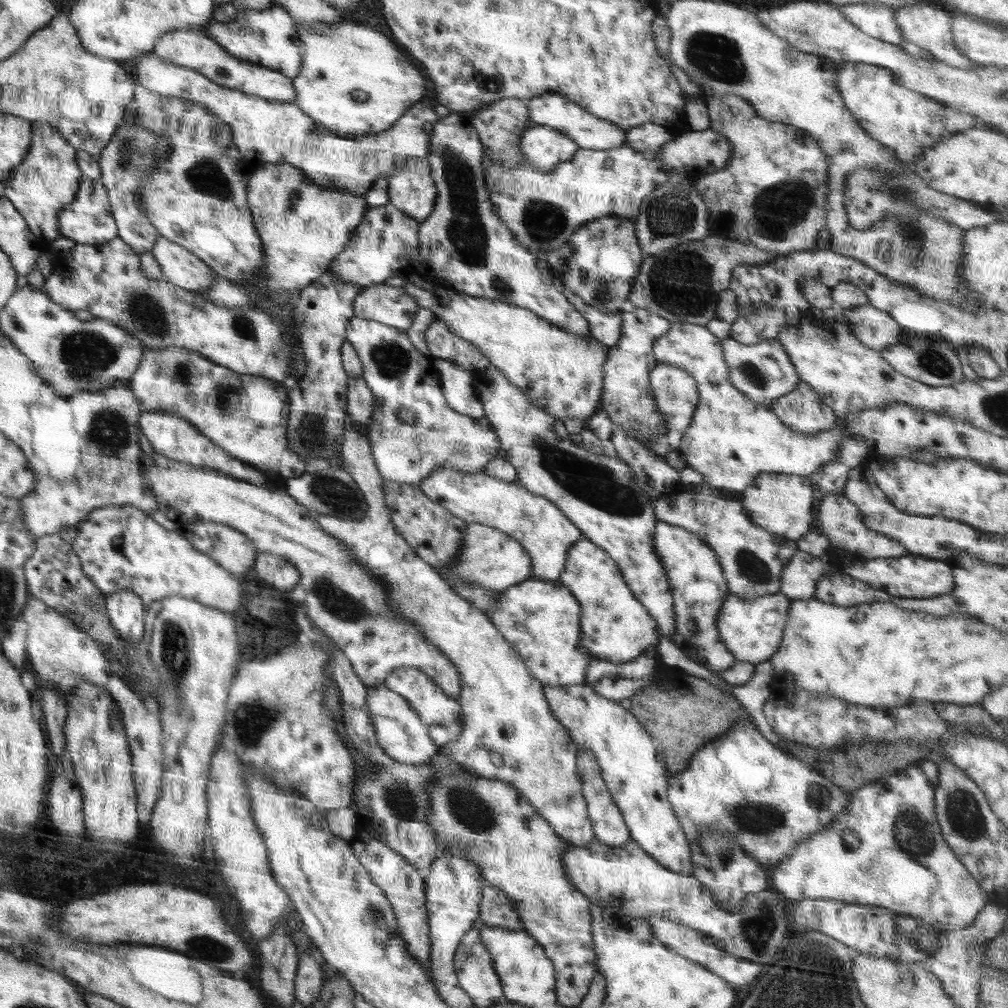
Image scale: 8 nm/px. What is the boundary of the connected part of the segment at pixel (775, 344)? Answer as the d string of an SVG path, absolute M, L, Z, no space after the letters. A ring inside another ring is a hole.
M732 337L723 339L721 342L723 357L730 370L730 382L734 388L738 388L746 398L754 400L758 404L771 406L780 396L792 392L796 384L800 382L798 373L788 353L784 351L782 343L777 337L760 341L758 344L745 345L736 342Z

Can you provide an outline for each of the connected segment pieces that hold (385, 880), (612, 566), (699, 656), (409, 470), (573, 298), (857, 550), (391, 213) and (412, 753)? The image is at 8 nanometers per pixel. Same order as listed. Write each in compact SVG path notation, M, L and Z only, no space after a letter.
M380 840L366 842L352 841L354 855L368 871L370 879L384 891L398 920L401 938L407 943L408 952L420 963L428 963L431 952L430 926L426 905L426 881L424 873L394 849L388 848Z
M583 537L568 550L566 565L557 579L558 584L568 588L580 603L582 618L580 620L580 644L600 660L620 664L630 662L644 654L648 648L658 645L658 630L656 619L648 609L640 603L634 593L628 588L618 564L608 556L604 548L596 546L591 540Z
M658 521L652 543L668 575L668 586L674 599L676 634L672 642L688 656L708 670L715 672L730 668L737 658L732 656L724 641L720 640L716 620L722 604L728 598L729 588L716 553L696 533L686 527Z
M354 316L347 322L346 341L352 344L360 357L364 381L374 397L372 418L366 436L369 438L371 454L382 479L401 485L420 485L422 480L426 480L435 471L433 469L450 468L466 474L478 473L500 456L502 451L499 439L488 419L484 416L475 419L454 412L447 405L433 359L418 351L406 332L375 320Z
M557 286L560 292L566 295L566 298L574 308L580 312L583 317L588 320L590 325L590 334L594 339L598 340L600 344L606 344L611 347L618 342L621 335L622 328L622 314L621 312L614 312L614 314L604 314L592 306L588 306L580 296L576 296L570 288L564 286Z
M828 494L820 499L818 516L822 522L822 530L828 536L831 547L845 549L853 554L862 556L862 559L893 558L908 555L908 549L897 540L888 538L885 534L869 529L863 522L863 515L850 500L843 494Z
M390 203L368 208L344 249L332 259L328 269L338 280L364 287L383 283L393 276L414 274L416 265L420 263L419 223Z
M384 683L367 688L366 705L376 728L378 744L390 758L406 764L422 765L439 752L438 746L430 738L428 728L409 706L408 700L388 689Z

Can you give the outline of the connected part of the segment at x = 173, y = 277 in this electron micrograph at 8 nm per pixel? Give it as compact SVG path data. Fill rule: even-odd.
M160 237L151 251L165 280L189 291L212 288L215 272L188 249Z

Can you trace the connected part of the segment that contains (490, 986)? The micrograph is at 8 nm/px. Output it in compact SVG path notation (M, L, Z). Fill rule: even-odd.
M470 930L454 953L454 969L459 986L477 1007L490 1007L503 1001L502 982L495 972L490 953L481 942L481 932Z

